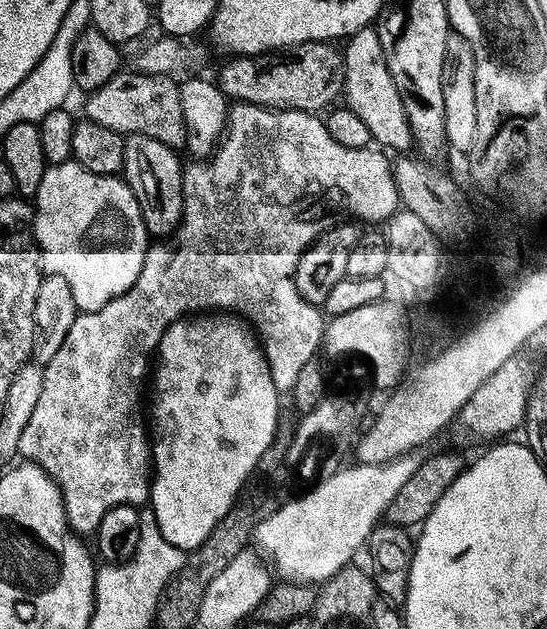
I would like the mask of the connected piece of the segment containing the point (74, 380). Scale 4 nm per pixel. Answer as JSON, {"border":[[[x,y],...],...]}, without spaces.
{"border":[[[234,104],[229,110],[229,120],[227,128],[217,146],[211,154],[211,159],[193,159],[184,166],[183,169],[183,215],[181,224],[177,226],[171,239],[162,240],[160,243],[150,244],[143,259],[143,271],[139,271],[139,279],[123,295],[111,299],[99,311],[90,313],[78,312],[75,323],[71,323],[71,331],[67,331],[67,339],[63,339],[63,347],[55,351],[55,359],[51,359],[49,364],[44,366],[41,374],[42,391],[39,396],[39,403],[31,414],[31,419],[27,422],[27,427],[19,438],[18,454],[26,462],[40,465],[48,477],[61,489],[61,496],[65,502],[65,514],[70,519],[86,517],[90,523],[96,523],[111,511],[111,507],[120,505],[144,506],[151,497],[151,441],[147,436],[147,425],[141,422],[141,388],[146,388],[146,378],[151,373],[151,358],[157,352],[157,344],[163,339],[169,325],[175,324],[190,315],[200,314],[202,311],[232,311],[242,318],[251,322],[264,350],[265,358],[269,360],[269,370],[273,376],[275,387],[279,391],[292,390],[295,379],[299,379],[299,371],[307,367],[309,361],[314,360],[323,345],[325,336],[326,318],[322,310],[316,305],[307,303],[297,293],[297,288],[293,282],[295,267],[299,259],[305,254],[306,249],[316,242],[317,238],[334,224],[335,219],[341,219],[346,213],[346,218],[356,219],[358,222],[381,221],[388,222],[394,213],[398,212],[399,202],[397,200],[397,188],[393,178],[393,166],[390,158],[385,158],[384,152],[376,148],[356,149],[355,147],[342,147],[340,143],[335,143],[331,135],[327,135],[327,127],[320,116],[312,112],[301,112],[299,110],[272,110],[264,109],[258,105]]]}

